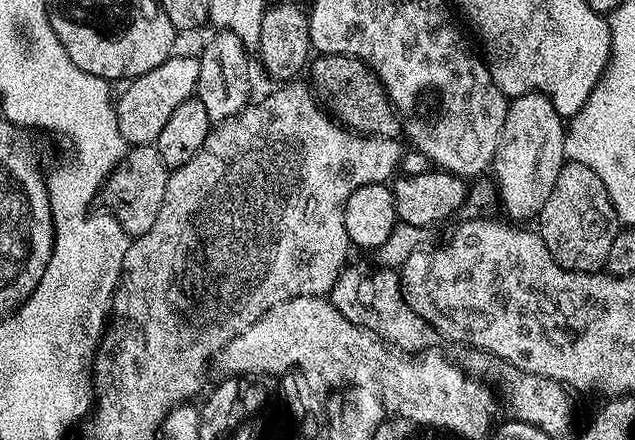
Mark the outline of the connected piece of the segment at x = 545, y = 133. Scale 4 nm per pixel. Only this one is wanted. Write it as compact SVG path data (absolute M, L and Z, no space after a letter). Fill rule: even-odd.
M528 91L509 102L504 132L500 135L500 145L490 168L498 184L499 206L504 206L509 220L535 220L542 205L546 205L546 197L550 197L551 191L554 190L554 181L558 181L558 173L562 173L566 162L565 130L565 120L545 95Z

